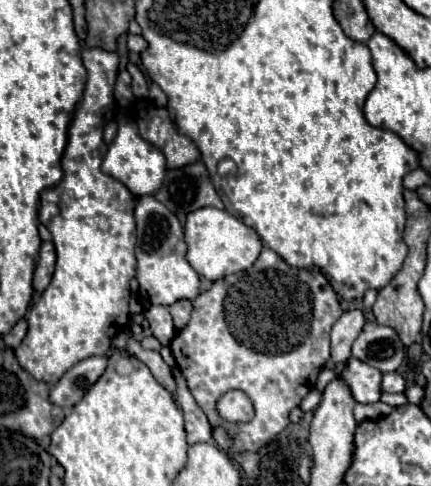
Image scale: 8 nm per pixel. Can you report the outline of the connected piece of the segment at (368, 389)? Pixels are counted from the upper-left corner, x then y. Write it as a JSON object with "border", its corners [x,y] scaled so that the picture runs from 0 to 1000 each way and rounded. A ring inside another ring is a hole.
{"border":[[[814,735],[805,743],[791,776],[810,784],[828,829],[875,829],[879,825],[884,776],[889,776],[889,767],[879,759],[865,759],[861,751],[847,751],[842,743],[828,743],[824,735]]]}

